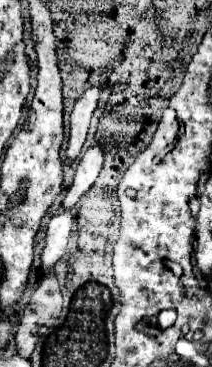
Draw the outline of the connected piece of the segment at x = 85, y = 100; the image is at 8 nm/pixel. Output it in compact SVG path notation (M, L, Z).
M89 88L75 102L75 108L71 112L71 136L67 140L67 158L77 158L77 154L81 152L93 112L97 110L99 104L99 96L101 96L101 88Z

